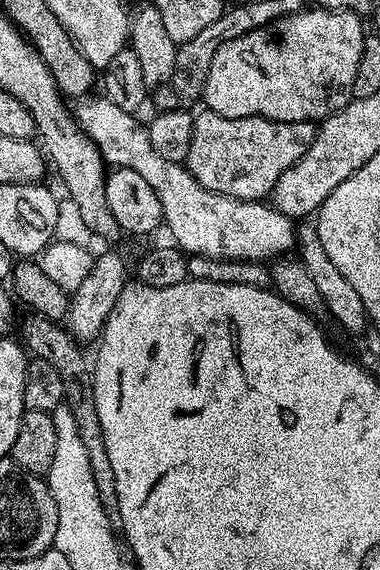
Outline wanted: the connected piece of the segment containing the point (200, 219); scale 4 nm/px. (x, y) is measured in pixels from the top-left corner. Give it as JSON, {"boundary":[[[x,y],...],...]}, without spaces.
{"boundary":[[[86,96],[76,103],[77,123],[99,148],[110,167],[131,168],[131,172],[139,172],[139,176],[155,188],[155,196],[159,196],[159,204],[163,208],[164,229],[169,229],[170,236],[174,238],[170,239],[177,249],[189,256],[198,254],[204,258],[234,258],[252,262],[276,260],[294,249],[297,240],[294,219],[280,214],[264,201],[244,202],[203,188],[199,180],[191,176],[188,166],[166,160],[155,152],[146,123],[141,123],[137,114],[123,112],[123,108],[111,104],[111,100],[104,96],[93,97]]]}

